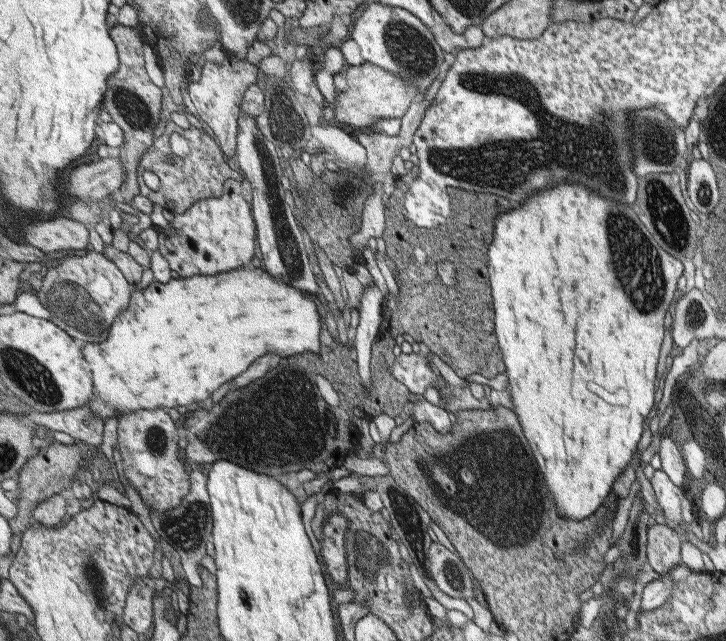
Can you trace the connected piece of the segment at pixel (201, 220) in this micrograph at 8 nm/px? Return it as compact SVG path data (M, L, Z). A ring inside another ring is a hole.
M231 179L225 195L196 203L186 214L179 214L168 228L160 229L159 251L180 276L214 276L248 266L258 252L258 227L253 204L244 196L243 181Z

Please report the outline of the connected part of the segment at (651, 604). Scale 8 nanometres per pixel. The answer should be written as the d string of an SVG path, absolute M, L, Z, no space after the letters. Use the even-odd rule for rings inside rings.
M678 564L669 573L662 575L660 580L646 584L641 596L641 610L655 610L660 608L672 596L672 589L676 583L684 581L690 570L684 564Z

